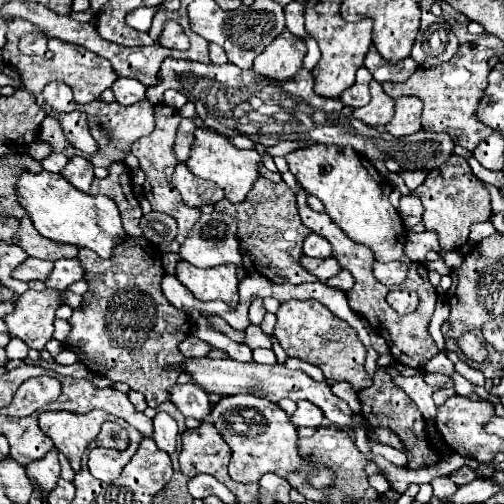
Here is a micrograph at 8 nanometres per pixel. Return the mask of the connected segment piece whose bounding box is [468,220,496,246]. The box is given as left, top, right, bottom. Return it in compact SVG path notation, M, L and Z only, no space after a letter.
M488 220L488 222L478 222L478 224L472 224L468 242L474 246L474 244L482 242L484 238L488 238L488 236L490 236L490 234L494 234L494 232L496 232L496 230L494 230L494 226L492 226L492 222L490 222L490 220Z

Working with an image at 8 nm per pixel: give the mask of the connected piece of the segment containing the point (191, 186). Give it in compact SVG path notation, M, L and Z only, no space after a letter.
M178 164L174 174L172 174L172 184L180 192L184 204L198 208L202 204L216 204L218 200L224 198L224 192L218 184L206 182L202 178L196 178L186 164Z

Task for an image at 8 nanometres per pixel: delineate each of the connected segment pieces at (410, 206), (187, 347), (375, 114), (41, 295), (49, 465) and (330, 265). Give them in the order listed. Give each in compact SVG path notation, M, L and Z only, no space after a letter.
M414 194L402 196L398 212L400 212L402 218L406 218L406 216L422 216L422 202Z
M190 334L182 344L178 344L178 350L186 358L202 358L202 356L208 356L212 346L202 342L202 340L198 340L194 334Z
M376 80L370 82L370 94L372 94L370 104L354 108L352 116L368 126L386 126L394 116L394 100L384 94L382 84Z
M28 290L14 302L14 310L2 320L10 338L20 338L28 348L42 350L54 332L54 312L62 304L60 292Z
M52 448L46 456L42 456L40 460L34 460L26 466L26 472L30 476L34 476L40 484L42 490L52 490L56 480L60 478L60 464L58 464L58 450Z
M302 256L302 258L300 258L300 266L302 266L306 272L310 272L312 276L316 276L320 282L326 282L328 278L332 278L334 274L340 272L338 262L336 262L332 256L326 258L326 260L314 260L314 258Z

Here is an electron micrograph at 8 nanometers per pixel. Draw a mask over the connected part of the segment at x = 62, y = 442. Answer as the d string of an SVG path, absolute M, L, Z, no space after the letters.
M52 410L40 414L40 428L52 438L54 446L70 460L72 470L78 472L84 450L92 440L96 440L100 426L106 420L114 418L102 410L92 410L88 414Z

